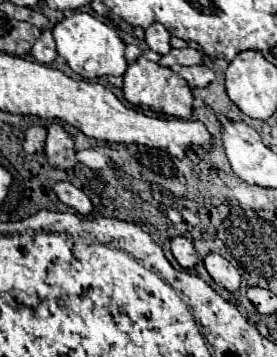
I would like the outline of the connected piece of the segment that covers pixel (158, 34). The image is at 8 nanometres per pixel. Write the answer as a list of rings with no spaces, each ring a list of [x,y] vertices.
[[[153,23],[149,29],[145,29],[145,43],[155,53],[167,55],[167,51],[171,51],[169,41],[171,41],[171,35],[161,23]]]

